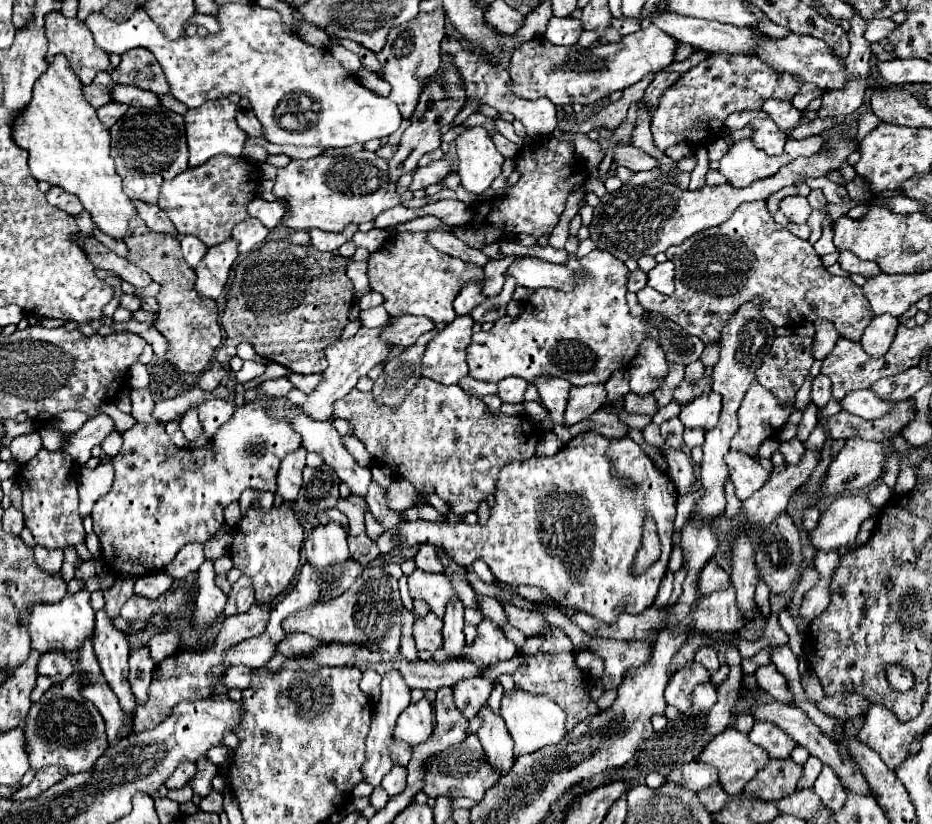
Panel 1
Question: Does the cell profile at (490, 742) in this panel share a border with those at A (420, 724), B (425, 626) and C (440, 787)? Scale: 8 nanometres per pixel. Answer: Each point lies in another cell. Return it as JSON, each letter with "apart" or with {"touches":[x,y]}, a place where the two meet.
{"A":"apart","B":"apart","C":{"touches":[485,756]}}

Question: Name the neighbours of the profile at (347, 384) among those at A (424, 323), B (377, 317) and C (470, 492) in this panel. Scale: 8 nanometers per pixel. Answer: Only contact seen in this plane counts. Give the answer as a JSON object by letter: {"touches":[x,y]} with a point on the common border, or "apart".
{"A":{"touches":[383,331]},"B":{"touches":[377,325]},"C":{"touches":[339,399]}}

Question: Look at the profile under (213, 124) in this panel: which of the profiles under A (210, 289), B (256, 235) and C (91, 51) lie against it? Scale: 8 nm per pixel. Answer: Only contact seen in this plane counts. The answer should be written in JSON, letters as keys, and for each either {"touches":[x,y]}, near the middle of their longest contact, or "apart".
{"A":"apart","B":"apart","C":"apart"}

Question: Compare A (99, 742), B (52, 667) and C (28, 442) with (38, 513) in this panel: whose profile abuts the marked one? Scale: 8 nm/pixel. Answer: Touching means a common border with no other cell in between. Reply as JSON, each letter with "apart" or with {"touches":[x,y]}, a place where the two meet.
{"A":"apart","B":"apart","C":{"touches":[32,458]}}

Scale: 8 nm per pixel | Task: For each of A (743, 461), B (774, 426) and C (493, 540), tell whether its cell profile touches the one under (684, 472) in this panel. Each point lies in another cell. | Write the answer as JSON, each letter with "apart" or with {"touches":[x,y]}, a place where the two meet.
{"A":"apart","B":"apart","C":{"touches":[673,482]}}

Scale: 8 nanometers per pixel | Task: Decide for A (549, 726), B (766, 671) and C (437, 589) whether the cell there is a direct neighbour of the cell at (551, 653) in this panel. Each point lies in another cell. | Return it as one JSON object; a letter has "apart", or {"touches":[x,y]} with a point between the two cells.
{"A":{"touches":[550,699]},"B":"apart","C":"apart"}

